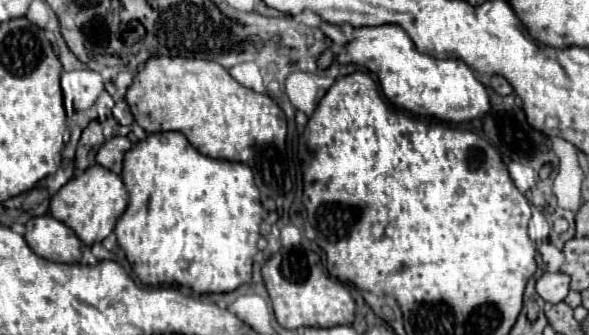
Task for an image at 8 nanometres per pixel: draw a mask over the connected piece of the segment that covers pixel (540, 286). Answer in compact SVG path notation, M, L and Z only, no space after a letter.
M543 272L543 276L537 280L535 288L543 300L557 304L567 296L569 282L571 282L571 278L565 272Z

